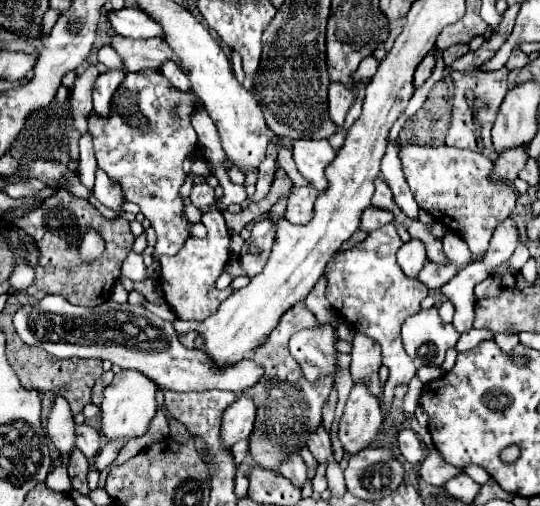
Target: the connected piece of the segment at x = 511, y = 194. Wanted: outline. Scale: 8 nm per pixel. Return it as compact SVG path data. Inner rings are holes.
M406 142L400 146L398 156L402 162L404 178L412 190L418 206L422 210L426 210L428 214L432 214L436 218L436 222L440 222L442 226L458 232L466 240L466 244L474 256L484 256L496 226L500 222L504 222L506 218L516 216L516 190L508 182L490 178L490 174L494 170L494 162L488 160L484 154L464 150L464 148L454 148L454 146L420 146L414 142Z

